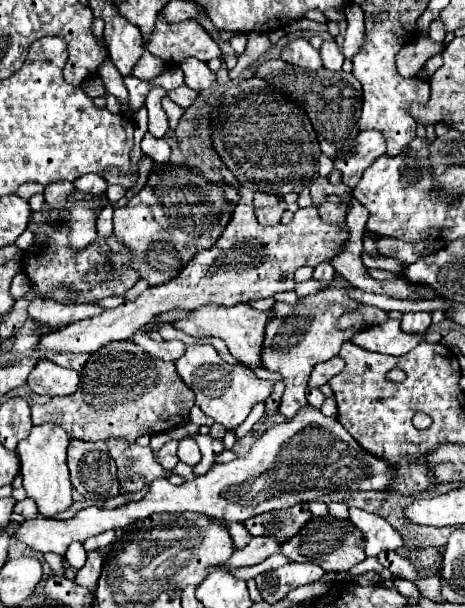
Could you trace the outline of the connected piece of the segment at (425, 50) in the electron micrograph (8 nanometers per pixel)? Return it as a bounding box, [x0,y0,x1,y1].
[396,36,446,78]

